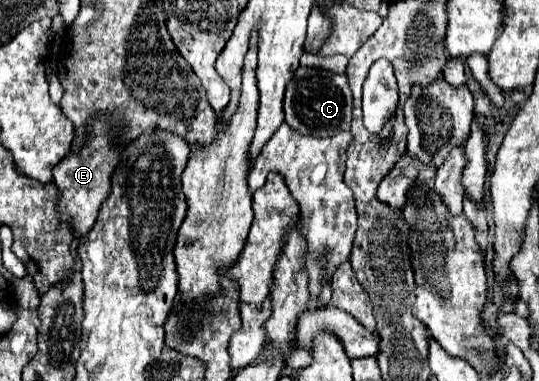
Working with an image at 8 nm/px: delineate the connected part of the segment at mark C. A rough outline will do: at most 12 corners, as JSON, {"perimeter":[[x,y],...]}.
{"perimeter":[[300,67],[286,87],[286,123],[300,135],[348,131],[346,75]]}

